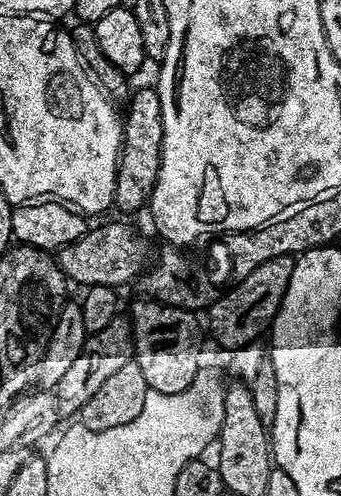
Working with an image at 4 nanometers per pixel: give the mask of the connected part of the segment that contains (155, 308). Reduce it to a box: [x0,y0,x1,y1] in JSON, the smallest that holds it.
[128,300,200,394]

